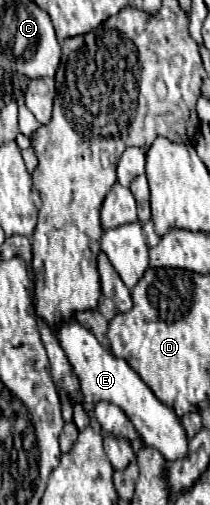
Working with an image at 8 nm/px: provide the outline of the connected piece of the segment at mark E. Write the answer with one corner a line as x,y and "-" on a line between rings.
75,319
59,325
57,339
59,339
63,351
67,353
75,375
81,381
81,391
85,397
83,407
87,413
93,411
93,405
97,401
111,401
127,413
127,417
131,419
131,423
135,425
139,437
143,439
143,443
147,447
161,451
167,461
187,457
189,439
187,439
187,433
185,433
179,417
175,415
175,411
171,407
167,407
165,403
159,403
159,399
153,395
153,391
139,379
139,375
127,365
127,361
111,355
111,351
107,351
95,339
95,335
91,335
91,331
87,331

